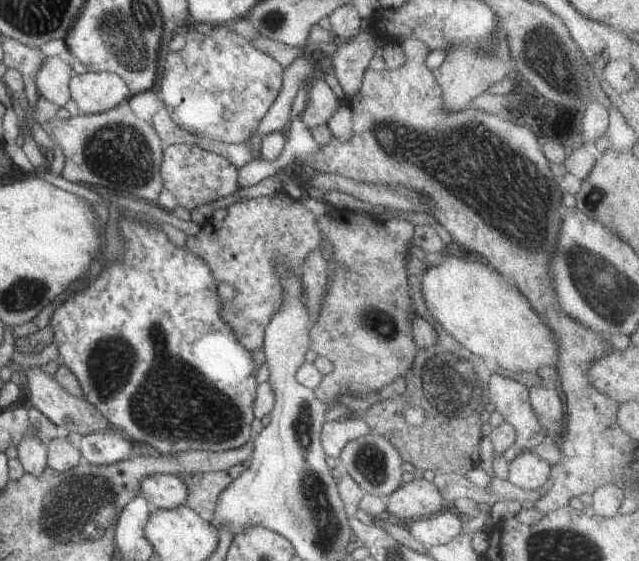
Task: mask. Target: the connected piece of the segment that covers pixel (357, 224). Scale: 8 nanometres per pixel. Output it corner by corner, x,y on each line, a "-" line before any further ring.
334,209
331,213
317,217
321,239
332,245
334,263
328,266
329,277
326,296
321,305
319,318
310,328
310,350
317,356
331,361
334,369
313,391
322,403
333,403
345,394
379,392
394,379
410,373
419,348
412,337
414,303
408,293
406,257
408,247
414,238
415,226
410,221
393,218
385,220
380,216

